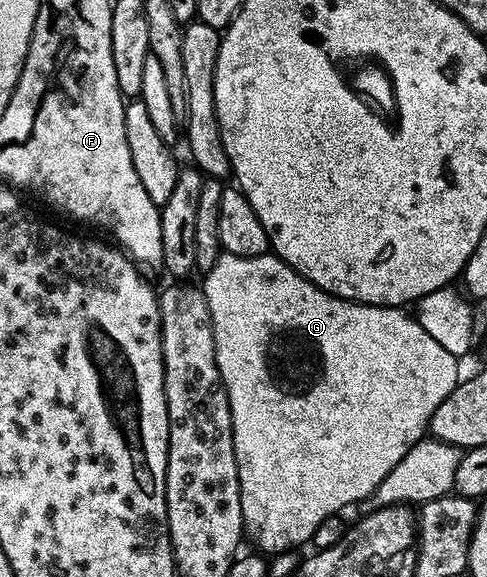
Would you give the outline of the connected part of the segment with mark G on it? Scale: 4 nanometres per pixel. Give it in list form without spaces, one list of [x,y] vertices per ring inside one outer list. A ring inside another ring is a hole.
[[[226,253],[209,269],[201,280],[203,296],[209,305],[209,317],[213,321],[213,341],[217,349],[217,369],[221,369],[221,381],[227,386],[229,409],[233,417],[233,445],[237,457],[237,473],[241,489],[241,513],[243,530],[248,540],[256,543],[260,552],[268,556],[291,551],[294,547],[310,544],[313,533],[325,517],[337,515],[354,508],[357,501],[369,497],[385,481],[385,476],[409,453],[409,449],[428,434],[433,413],[437,405],[453,393],[461,381],[460,360],[444,347],[416,321],[414,314],[402,307],[378,307],[368,303],[355,303],[352,299],[342,299],[325,293],[317,285],[310,283],[301,273],[297,273],[274,253],[257,257],[237,257]]]

